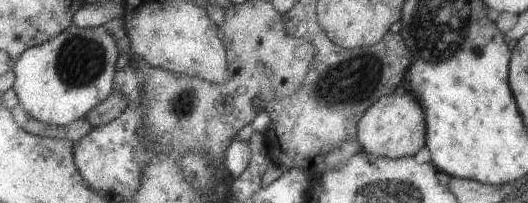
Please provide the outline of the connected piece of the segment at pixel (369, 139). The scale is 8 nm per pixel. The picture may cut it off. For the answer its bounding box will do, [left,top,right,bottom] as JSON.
[355,91,425,159]

